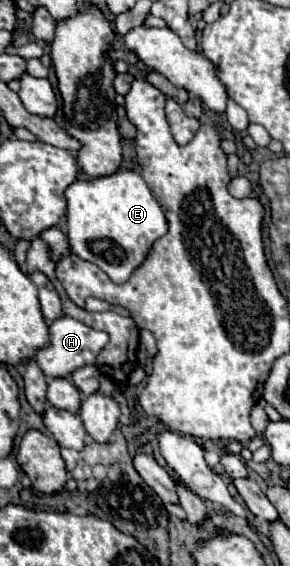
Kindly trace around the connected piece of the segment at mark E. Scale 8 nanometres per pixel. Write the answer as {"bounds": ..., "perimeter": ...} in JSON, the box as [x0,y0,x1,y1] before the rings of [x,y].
{"bounds":[65,170,167,282],"perimeter":[[[119,170],[95,180],[77,180],[65,190],[65,198],[71,250],[105,270],[113,282],[125,282],[145,260],[149,246],[167,232],[161,206],[135,170]]]}

